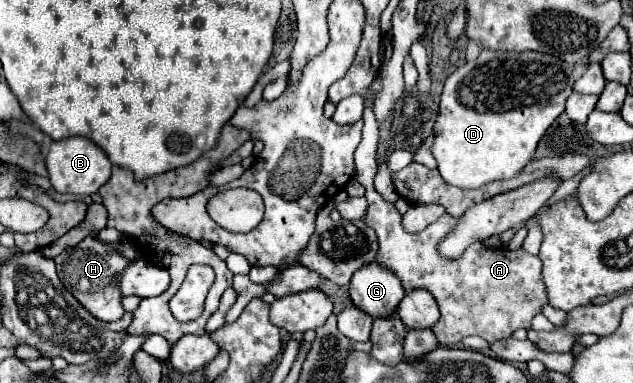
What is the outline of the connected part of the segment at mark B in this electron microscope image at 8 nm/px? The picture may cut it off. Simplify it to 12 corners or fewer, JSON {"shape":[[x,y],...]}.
{"shape":[[85,137],[53,141],[45,157],[57,193],[93,195],[111,163]]}

